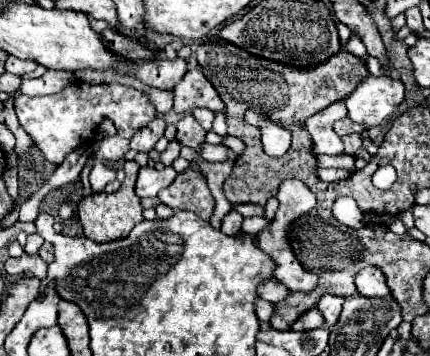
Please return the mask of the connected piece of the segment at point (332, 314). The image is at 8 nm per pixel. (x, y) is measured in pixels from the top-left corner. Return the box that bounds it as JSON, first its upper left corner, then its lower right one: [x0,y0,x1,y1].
[317,296,345,328]

